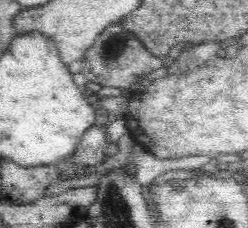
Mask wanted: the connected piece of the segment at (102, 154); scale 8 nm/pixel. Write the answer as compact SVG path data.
M92 126L80 140L79 146L71 159L80 167L93 170L95 165L108 159L109 156L106 154L108 142L109 138L106 133L96 126Z

